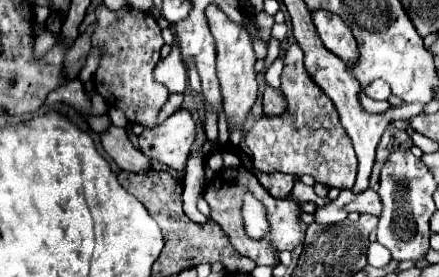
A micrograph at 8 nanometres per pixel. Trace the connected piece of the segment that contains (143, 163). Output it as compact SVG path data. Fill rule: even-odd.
M111 125L101 135L101 143L103 143L105 151L113 157L113 161L119 165L119 169L129 171L129 173L147 173L153 169L151 159L143 151L139 151L131 145L127 131L123 127Z

